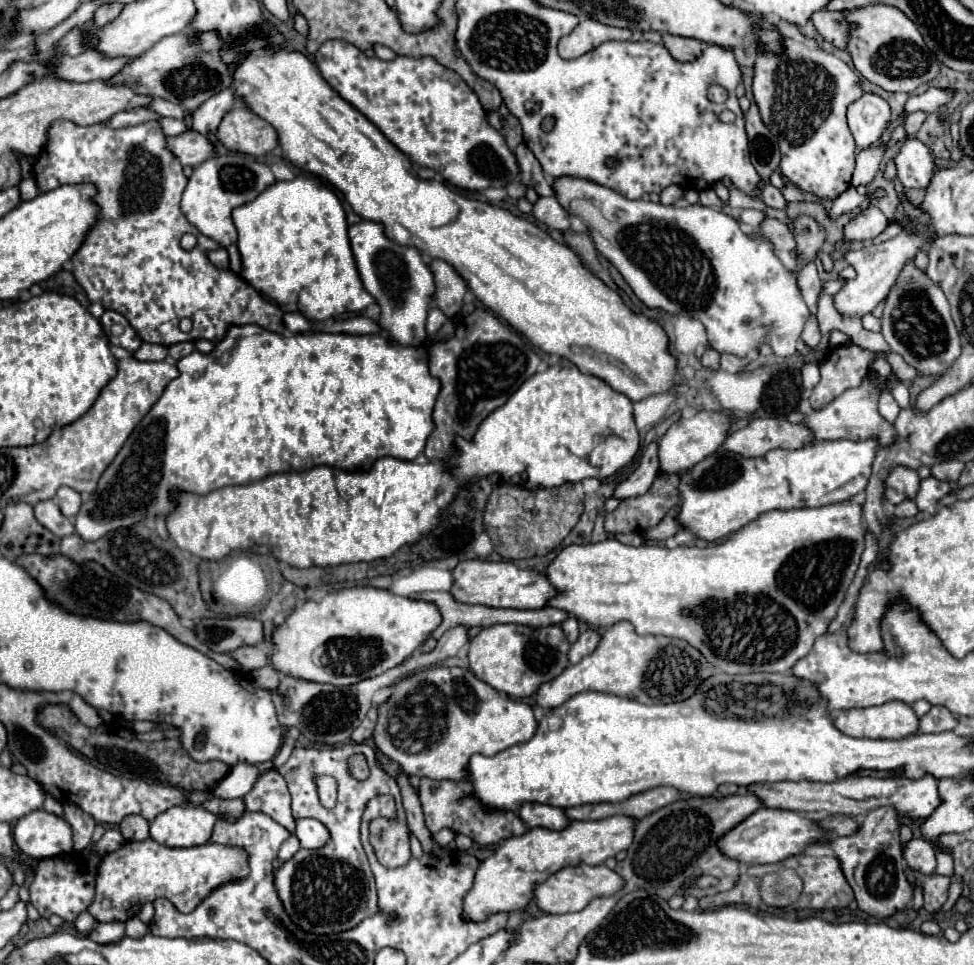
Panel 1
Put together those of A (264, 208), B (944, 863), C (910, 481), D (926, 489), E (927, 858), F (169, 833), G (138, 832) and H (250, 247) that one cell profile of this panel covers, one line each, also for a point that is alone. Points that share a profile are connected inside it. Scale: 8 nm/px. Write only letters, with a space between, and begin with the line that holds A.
A H
B
C
D
E
F
G

